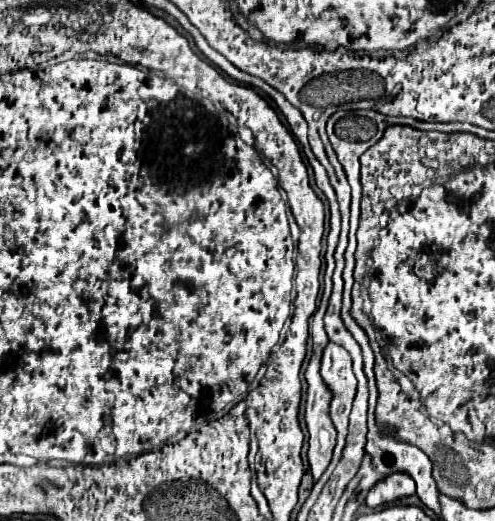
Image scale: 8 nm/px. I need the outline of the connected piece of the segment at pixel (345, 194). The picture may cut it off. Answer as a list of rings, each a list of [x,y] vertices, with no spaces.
[[[339,180],[339,186],[333,186],[337,192],[337,200],[339,200],[339,208],[341,208],[341,236],[347,236],[349,232],[349,202],[351,202],[351,188],[345,184],[343,180]]]

